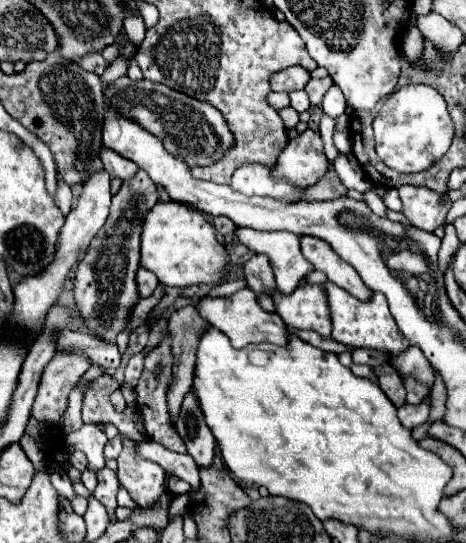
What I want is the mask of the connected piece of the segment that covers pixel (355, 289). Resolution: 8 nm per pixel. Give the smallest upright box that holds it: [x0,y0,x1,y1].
[300,236,372,300]

